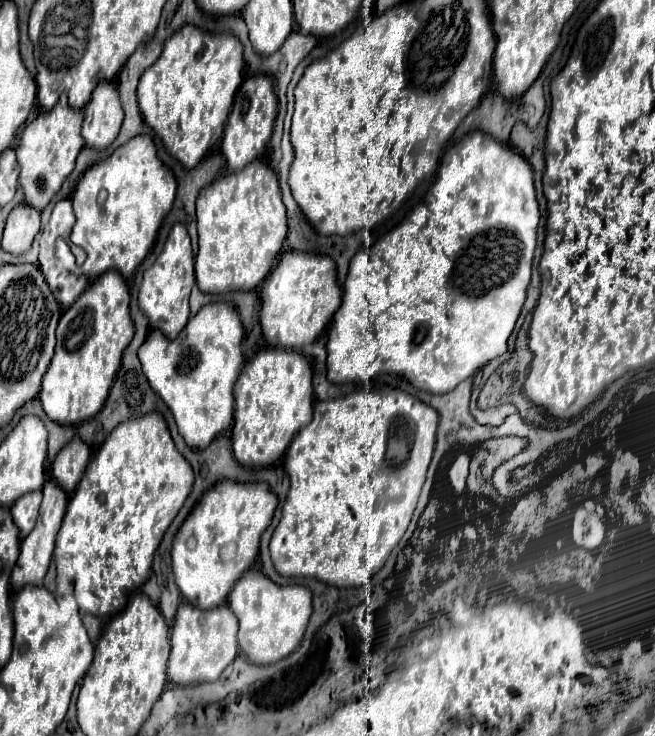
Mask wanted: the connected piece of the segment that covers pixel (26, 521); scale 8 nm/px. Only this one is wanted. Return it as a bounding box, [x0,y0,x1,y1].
[10,491,42,539]

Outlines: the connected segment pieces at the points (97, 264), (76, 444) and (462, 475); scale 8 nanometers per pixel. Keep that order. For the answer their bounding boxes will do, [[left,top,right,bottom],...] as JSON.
[[56,137,176,279],[50,437,90,495],[448,453,470,493]]

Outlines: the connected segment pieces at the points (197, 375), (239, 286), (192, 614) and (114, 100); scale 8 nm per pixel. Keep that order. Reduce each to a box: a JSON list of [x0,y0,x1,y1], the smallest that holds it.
[[140,303,244,449],[196,161,286,293],[168,603,238,685],[82,83,122,149]]

